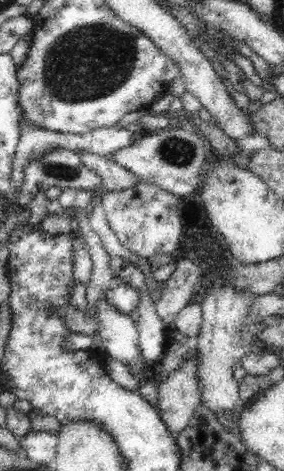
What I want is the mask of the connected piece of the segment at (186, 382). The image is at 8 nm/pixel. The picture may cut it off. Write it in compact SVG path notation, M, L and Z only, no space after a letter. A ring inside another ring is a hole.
M192 351L188 360L168 374L158 386L158 414L168 432L178 436L190 422L195 408L201 404L201 388L197 379L197 360Z

